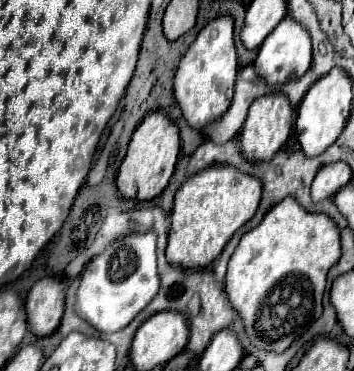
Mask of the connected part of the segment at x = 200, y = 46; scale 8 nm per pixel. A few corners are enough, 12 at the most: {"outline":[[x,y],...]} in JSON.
{"outline":[[211,20],[173,80],[195,130],[227,112],[237,76],[233,20]]}

